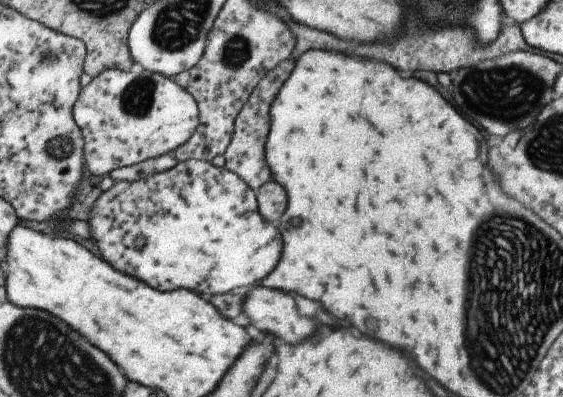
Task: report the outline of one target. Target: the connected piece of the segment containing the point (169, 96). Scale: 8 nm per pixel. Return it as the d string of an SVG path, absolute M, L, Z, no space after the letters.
M135 64L129 71L107 69L80 88L72 117L84 140L84 165L95 176L171 154L196 129L198 108L193 97L178 84Z

